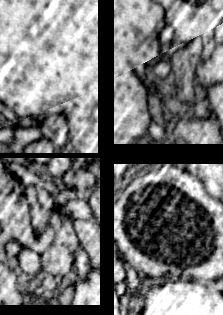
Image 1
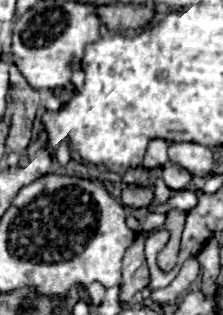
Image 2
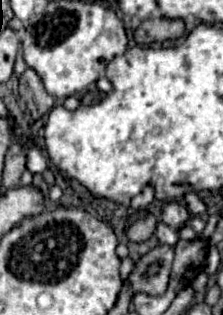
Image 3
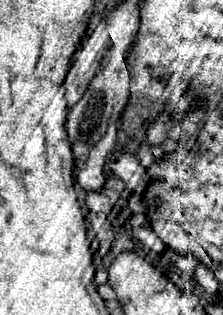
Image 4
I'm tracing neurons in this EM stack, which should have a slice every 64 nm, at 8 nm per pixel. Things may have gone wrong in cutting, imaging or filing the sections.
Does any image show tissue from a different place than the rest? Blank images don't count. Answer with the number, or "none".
4

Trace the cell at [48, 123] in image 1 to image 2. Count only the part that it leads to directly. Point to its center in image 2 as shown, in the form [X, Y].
[157, 155]

